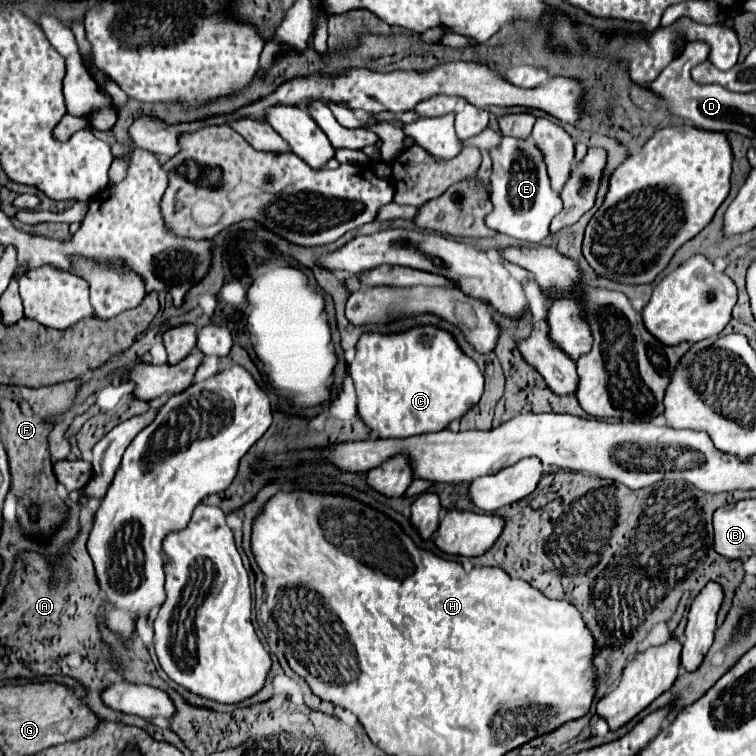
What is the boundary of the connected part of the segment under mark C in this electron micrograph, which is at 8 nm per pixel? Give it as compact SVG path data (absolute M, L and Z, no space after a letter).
M431 324L413 326L395 334L383 334L377 328L365 330L357 342L357 354L349 370L357 390L359 416L371 430L379 432L381 438L407 438L443 430L451 420L461 418L475 406L483 394L483 374L477 362L461 350L451 332Z

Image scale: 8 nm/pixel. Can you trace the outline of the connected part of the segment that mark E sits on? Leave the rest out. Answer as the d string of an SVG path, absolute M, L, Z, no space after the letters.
M501 136L499 146L489 150L493 160L491 174L491 202L495 210L485 218L485 224L501 234L513 236L523 242L541 242L549 236L549 222L561 212L563 202L557 192L553 192L545 168L543 152L539 152L533 138L517 140L513 136Z

